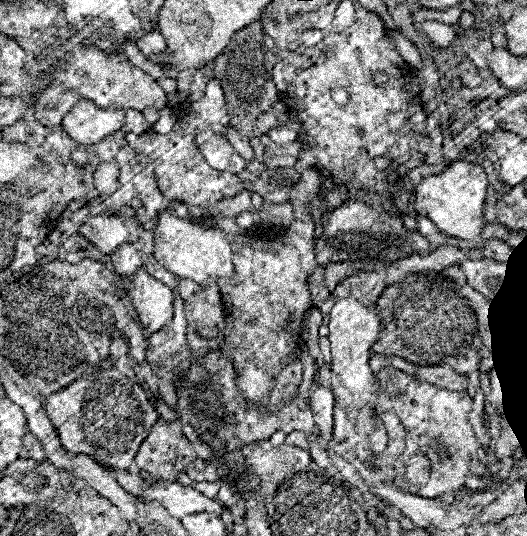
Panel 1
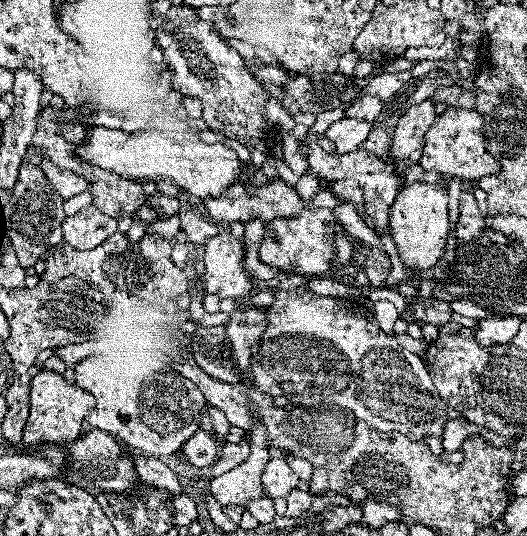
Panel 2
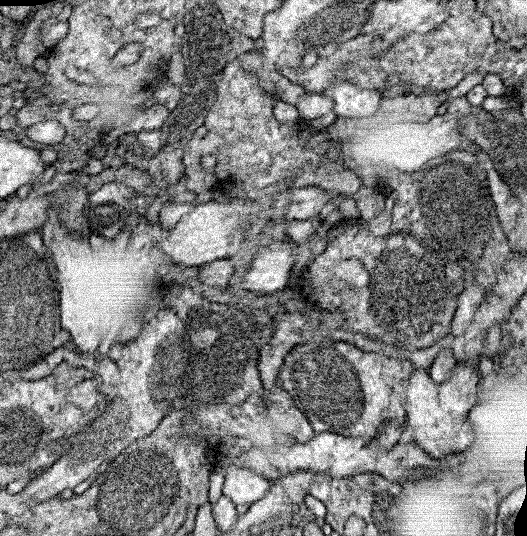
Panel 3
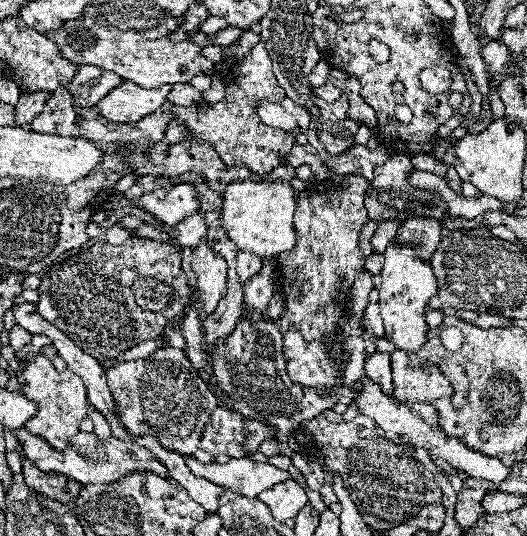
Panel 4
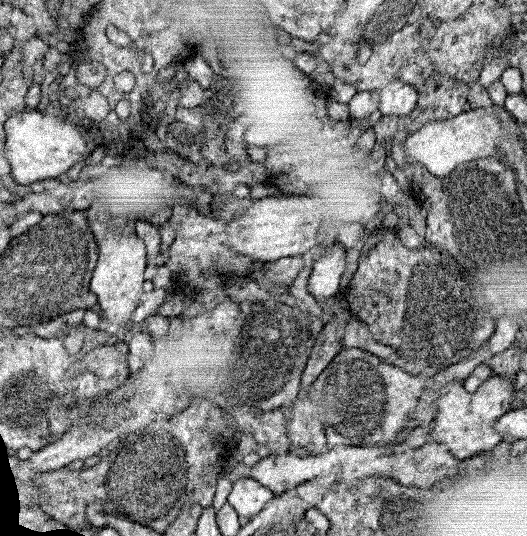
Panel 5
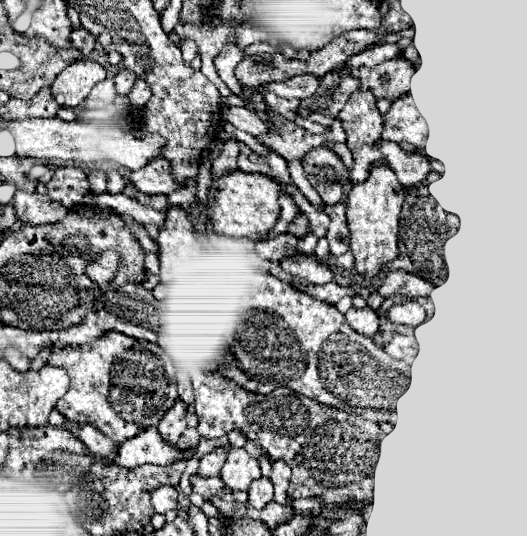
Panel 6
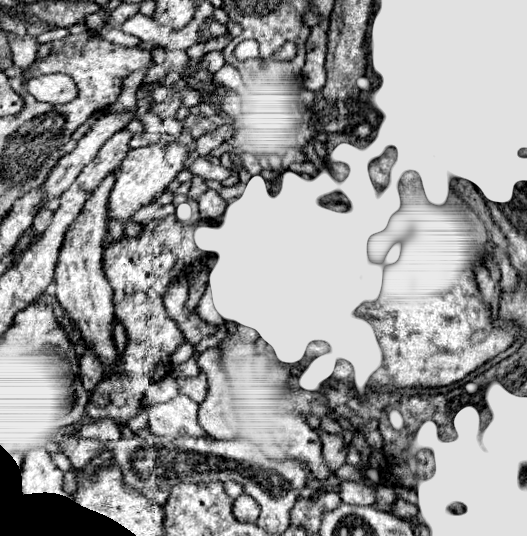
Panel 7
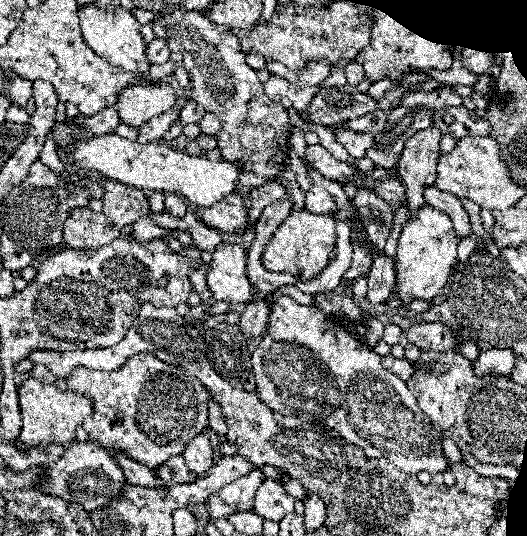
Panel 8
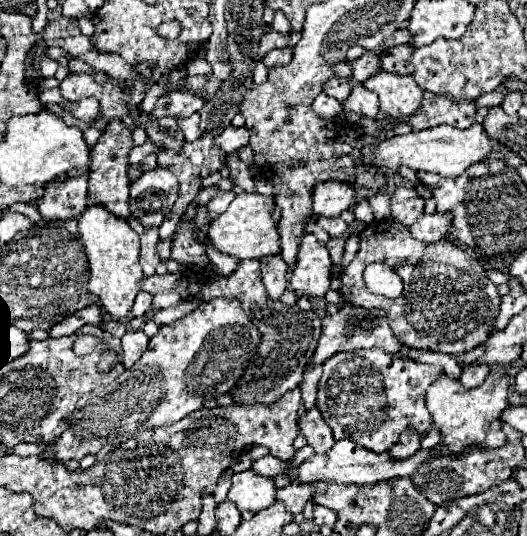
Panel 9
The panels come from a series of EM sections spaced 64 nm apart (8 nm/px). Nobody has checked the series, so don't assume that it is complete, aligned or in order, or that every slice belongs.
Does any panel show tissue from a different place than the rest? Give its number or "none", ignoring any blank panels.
7

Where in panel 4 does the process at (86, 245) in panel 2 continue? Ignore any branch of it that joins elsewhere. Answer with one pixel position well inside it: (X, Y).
(117, 235)

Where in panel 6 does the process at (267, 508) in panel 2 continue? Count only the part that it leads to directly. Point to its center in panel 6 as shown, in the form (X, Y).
(208, 488)

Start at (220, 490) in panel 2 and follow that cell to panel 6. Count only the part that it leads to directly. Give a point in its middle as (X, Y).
(210, 465)

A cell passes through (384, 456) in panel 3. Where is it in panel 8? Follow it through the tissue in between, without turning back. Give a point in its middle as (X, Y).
(174, 472)

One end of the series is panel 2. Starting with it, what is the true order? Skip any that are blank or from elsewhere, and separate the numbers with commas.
2, 8, 6, 9, 3, 5, 4, 1

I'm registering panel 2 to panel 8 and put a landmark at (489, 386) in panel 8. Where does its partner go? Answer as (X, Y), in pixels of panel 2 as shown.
(500, 357)

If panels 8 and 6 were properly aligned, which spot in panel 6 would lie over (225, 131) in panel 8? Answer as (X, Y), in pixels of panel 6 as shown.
(155, 102)

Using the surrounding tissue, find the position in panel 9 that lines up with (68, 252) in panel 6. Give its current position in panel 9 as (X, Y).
(413, 270)

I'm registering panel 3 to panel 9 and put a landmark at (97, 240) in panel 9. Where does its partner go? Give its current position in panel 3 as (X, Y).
(62, 261)

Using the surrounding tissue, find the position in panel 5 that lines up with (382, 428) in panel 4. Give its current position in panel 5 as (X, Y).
(146, 421)

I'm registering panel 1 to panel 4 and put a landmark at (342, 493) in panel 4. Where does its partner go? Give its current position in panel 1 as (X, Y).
(264, 530)

